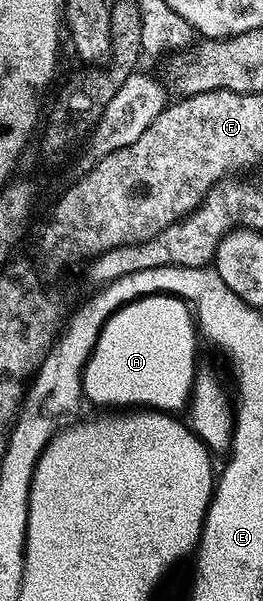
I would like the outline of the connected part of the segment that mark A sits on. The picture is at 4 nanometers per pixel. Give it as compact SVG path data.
M143 296L120 307L107 319L83 369L84 398L99 405L146 407L167 413L184 408L197 374L195 335L190 306L179 296Z

